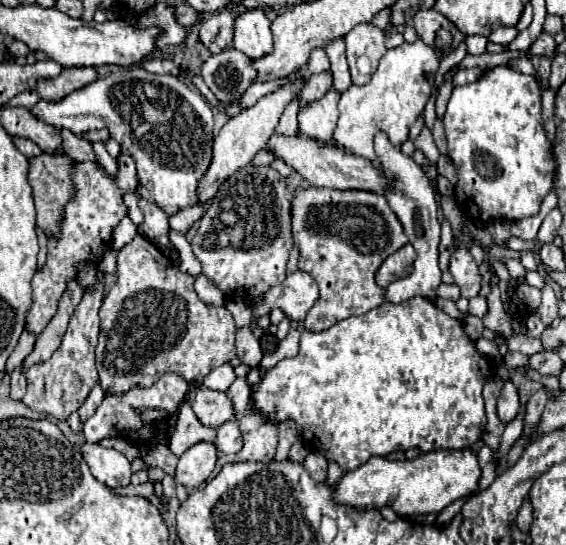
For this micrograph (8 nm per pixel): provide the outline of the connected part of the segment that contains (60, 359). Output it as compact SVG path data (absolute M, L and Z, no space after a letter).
M100 272L98 276L100 276L98 288L92 292L84 292L84 298L80 300L76 312L70 318L70 324L68 324L68 330L64 334L60 348L46 362L38 362L26 370L28 390L26 390L26 396L22 398L22 402L28 408L48 414L56 420L66 420L72 412L76 412L84 404L92 386L98 382L98 372L94 366L94 348L96 348L96 340L98 340L98 332L100 332L98 310L102 304L104 274Z

